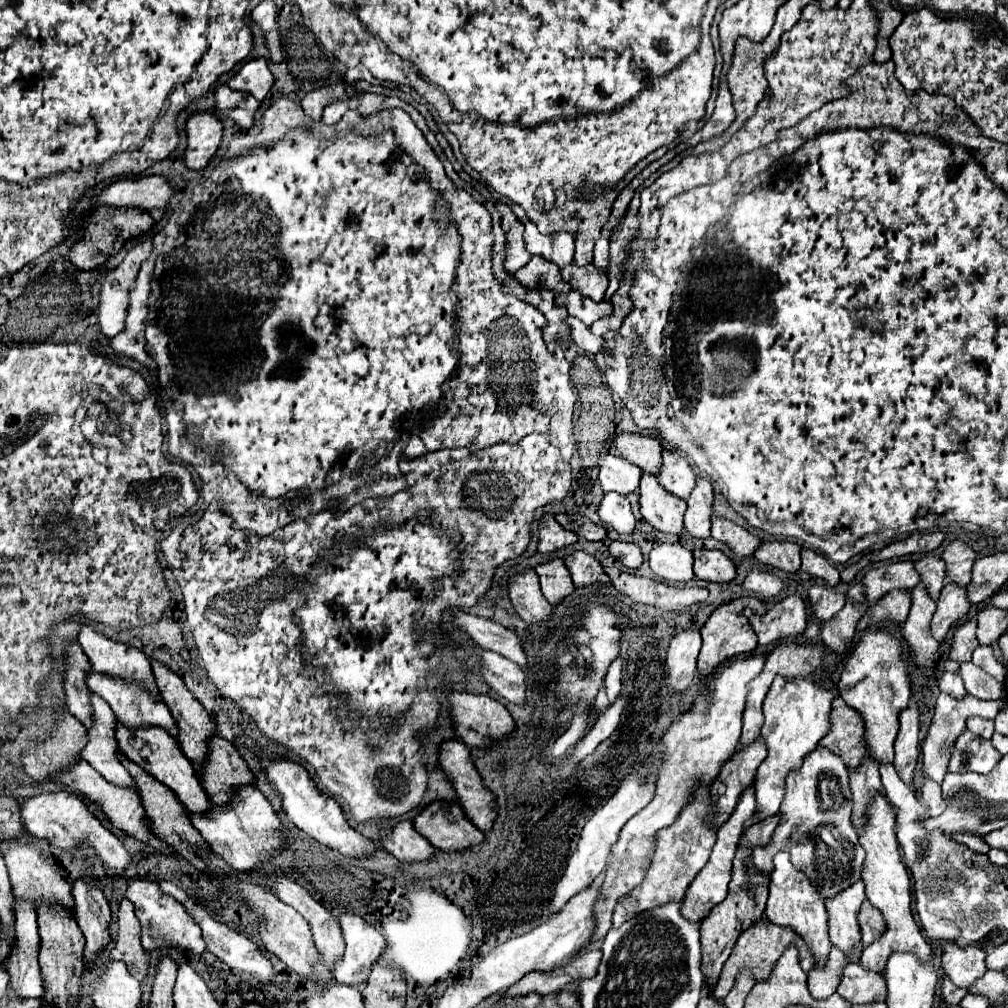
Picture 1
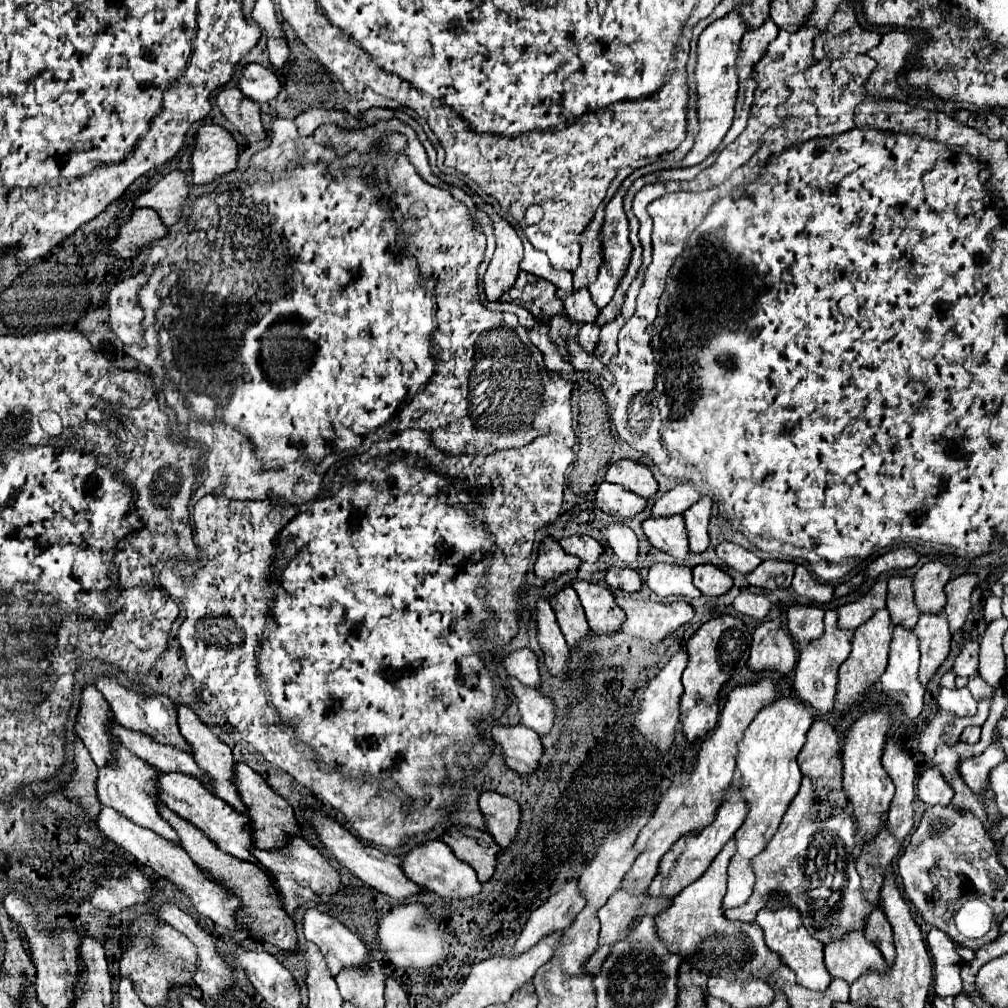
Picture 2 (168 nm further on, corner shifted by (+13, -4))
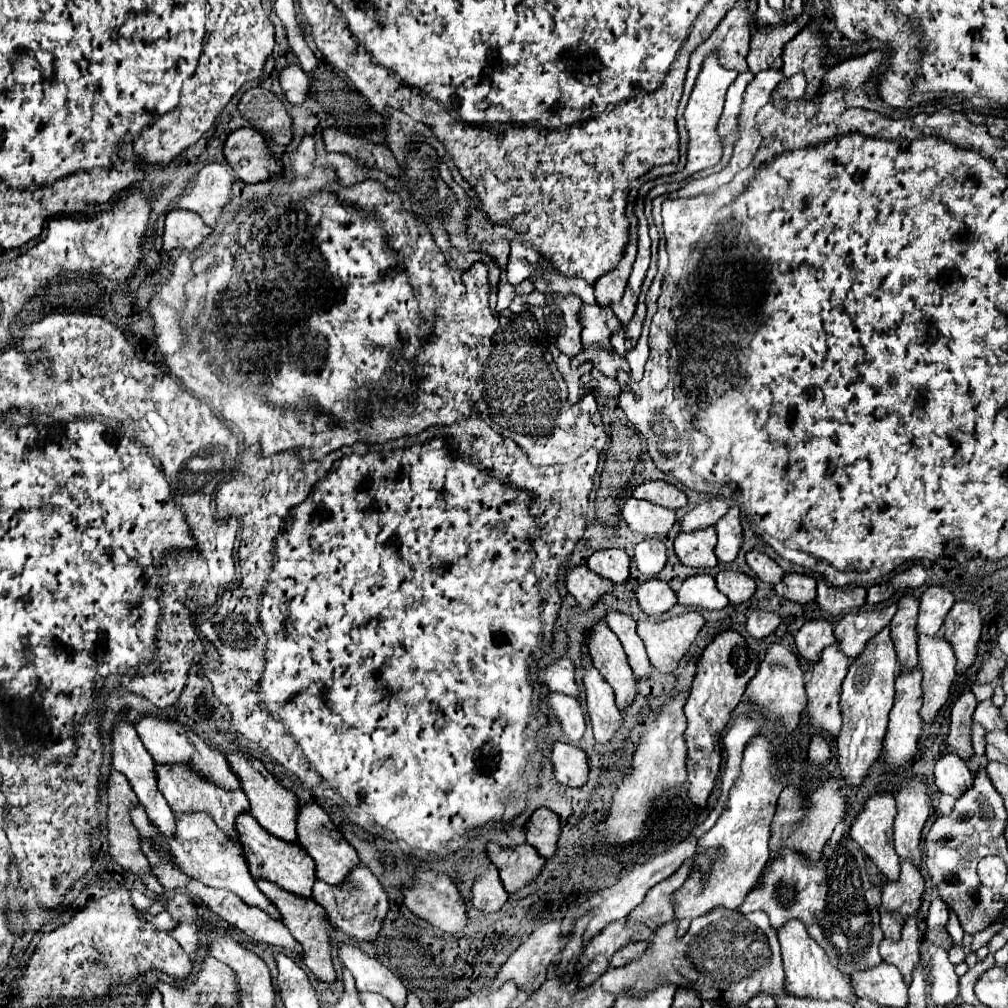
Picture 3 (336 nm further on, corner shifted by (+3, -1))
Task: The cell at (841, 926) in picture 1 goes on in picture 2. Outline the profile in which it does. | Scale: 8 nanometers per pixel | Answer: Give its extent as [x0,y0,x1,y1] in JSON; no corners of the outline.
[824,926,886,984]

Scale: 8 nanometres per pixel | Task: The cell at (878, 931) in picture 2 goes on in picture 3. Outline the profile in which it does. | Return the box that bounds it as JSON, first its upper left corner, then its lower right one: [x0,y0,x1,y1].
[880,919,920,983]

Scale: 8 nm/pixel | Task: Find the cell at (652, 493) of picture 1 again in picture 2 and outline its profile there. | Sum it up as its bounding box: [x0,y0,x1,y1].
[642,516,688,558]

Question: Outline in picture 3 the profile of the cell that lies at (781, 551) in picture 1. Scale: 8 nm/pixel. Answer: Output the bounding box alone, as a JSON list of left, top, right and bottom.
[774,573,816,605]

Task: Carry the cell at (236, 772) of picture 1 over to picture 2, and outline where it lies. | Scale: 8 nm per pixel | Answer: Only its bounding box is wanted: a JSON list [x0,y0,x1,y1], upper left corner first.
[232,762,298,850]

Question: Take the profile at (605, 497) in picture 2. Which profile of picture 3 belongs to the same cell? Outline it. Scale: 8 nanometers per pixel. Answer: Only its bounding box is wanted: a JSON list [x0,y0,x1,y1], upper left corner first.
[622,497,678,539]

